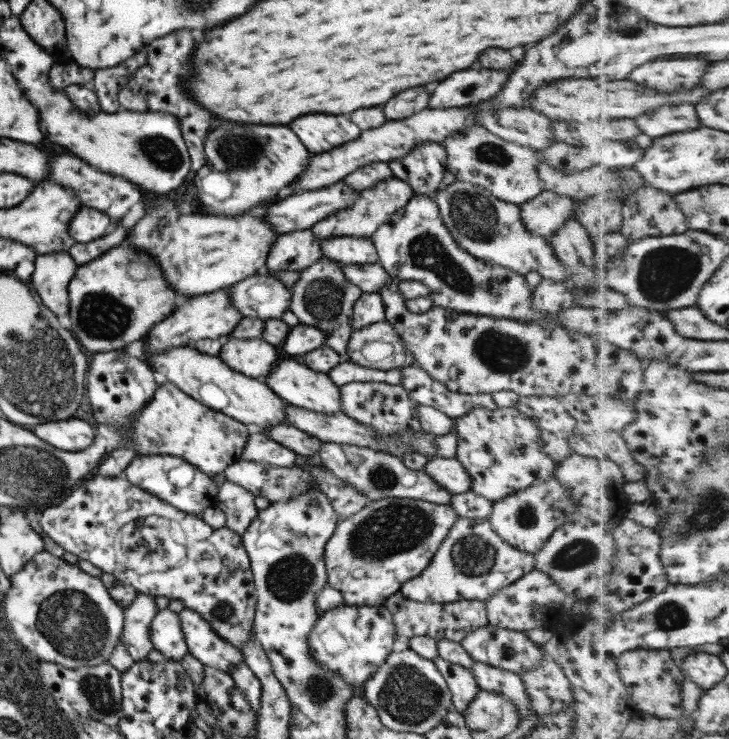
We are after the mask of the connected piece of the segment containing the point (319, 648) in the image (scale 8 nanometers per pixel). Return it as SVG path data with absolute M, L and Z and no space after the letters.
M346 604L321 613L309 636L311 656L338 674L348 685L362 686L395 650L393 614L382 606L348 606Z

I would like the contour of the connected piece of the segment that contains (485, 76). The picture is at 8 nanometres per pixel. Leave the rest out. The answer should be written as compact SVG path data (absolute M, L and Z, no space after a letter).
M462 70L442 80L430 94L430 109L447 109L475 105L482 100L490 100L502 84L508 80L510 70Z

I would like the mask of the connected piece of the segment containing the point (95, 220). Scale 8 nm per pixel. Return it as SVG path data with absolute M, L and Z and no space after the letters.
M82 208L70 222L70 237L75 243L88 243L102 238L108 232L110 219L104 212L98 212L92 208Z

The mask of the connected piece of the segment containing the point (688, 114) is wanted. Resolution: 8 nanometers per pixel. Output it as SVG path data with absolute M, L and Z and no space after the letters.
M694 104L690 106L664 106L662 110L654 110L654 114L646 114L646 118L637 118L640 128L658 138L676 132L688 132L702 128L702 120Z

